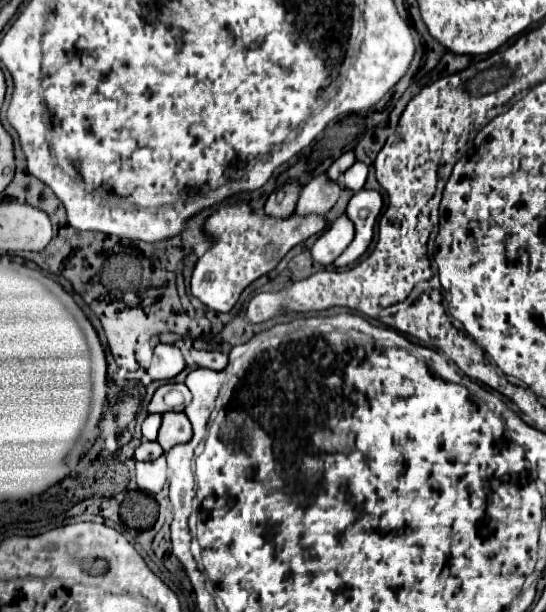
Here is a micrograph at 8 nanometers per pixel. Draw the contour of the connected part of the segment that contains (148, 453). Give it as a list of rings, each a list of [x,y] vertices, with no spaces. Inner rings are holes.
[[[144,440],[144,442],[136,448],[134,458],[136,458],[136,460],[154,460],[154,458],[158,458],[160,454],[164,454],[164,450],[160,448],[158,442],[148,442],[148,440]]]

